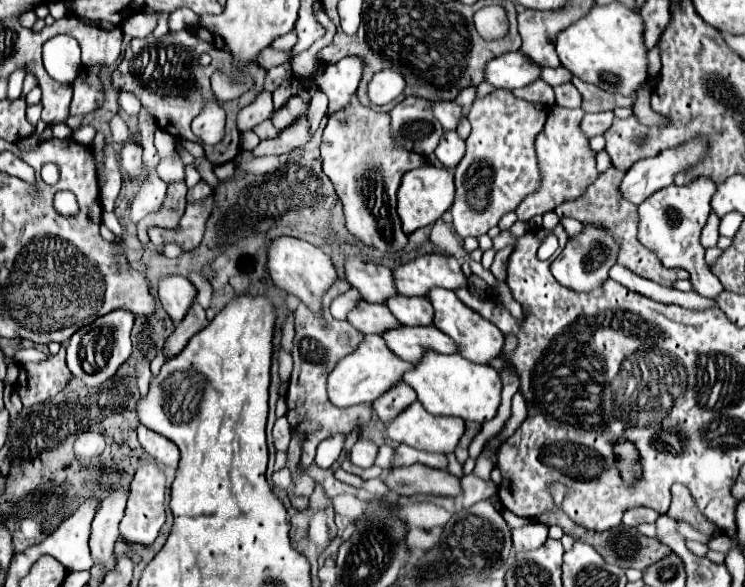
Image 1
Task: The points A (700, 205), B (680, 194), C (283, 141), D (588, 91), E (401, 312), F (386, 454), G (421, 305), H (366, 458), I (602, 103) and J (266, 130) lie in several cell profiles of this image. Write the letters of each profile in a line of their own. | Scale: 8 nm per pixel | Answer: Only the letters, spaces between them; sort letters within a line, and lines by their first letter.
A B
C
D I
E G
F
H
J

